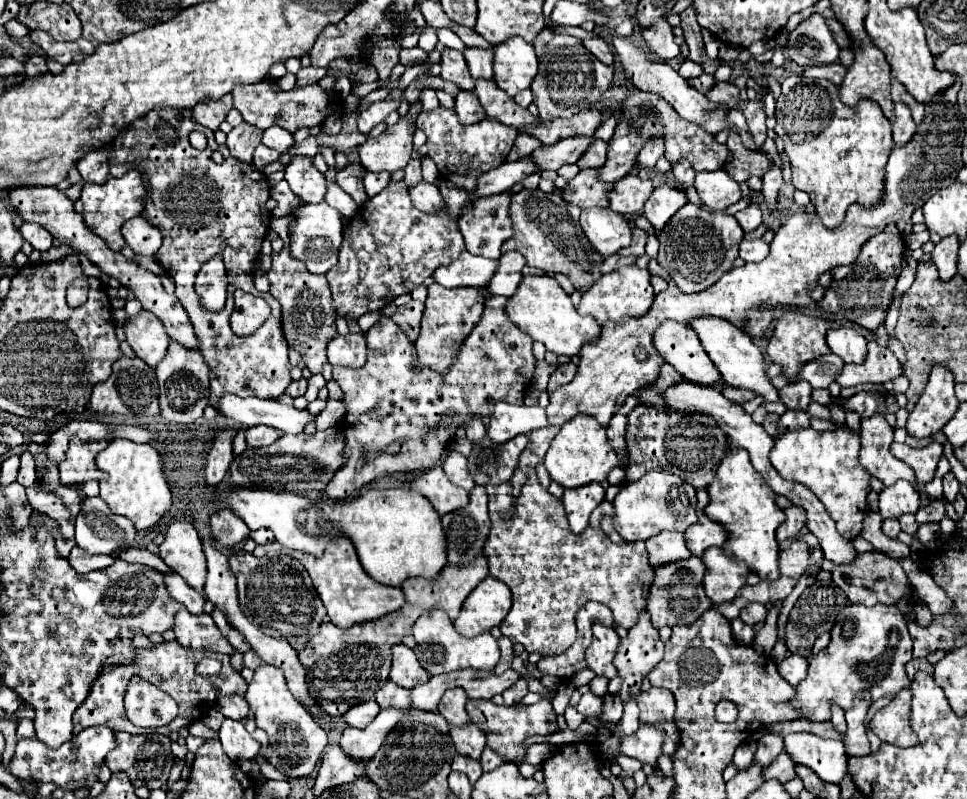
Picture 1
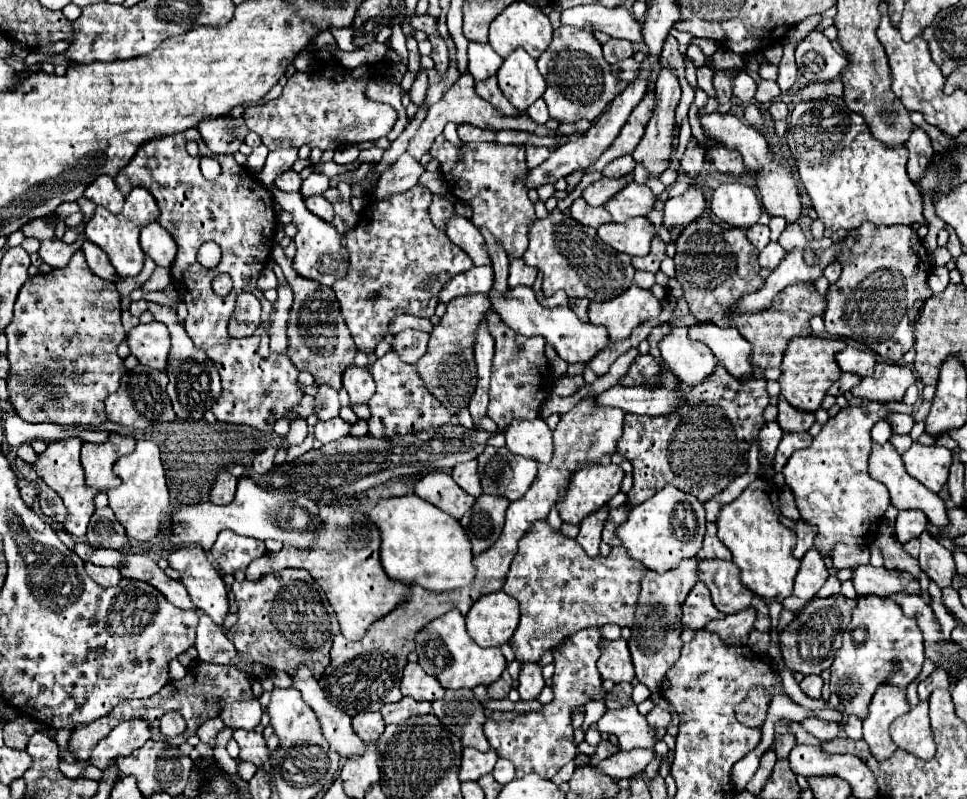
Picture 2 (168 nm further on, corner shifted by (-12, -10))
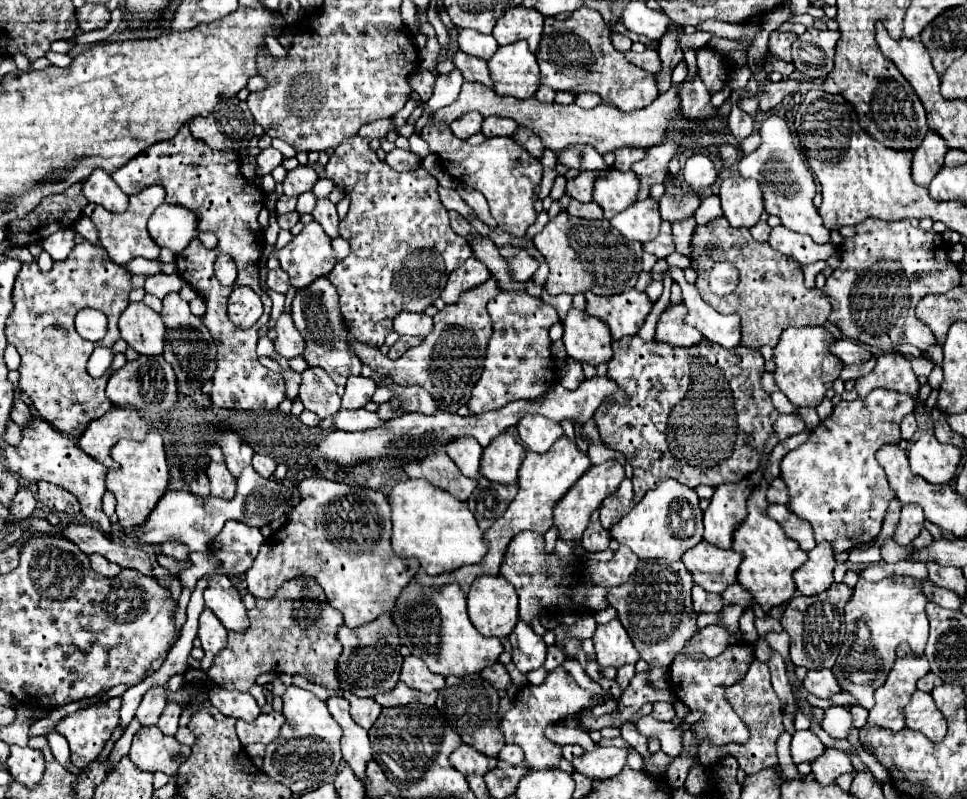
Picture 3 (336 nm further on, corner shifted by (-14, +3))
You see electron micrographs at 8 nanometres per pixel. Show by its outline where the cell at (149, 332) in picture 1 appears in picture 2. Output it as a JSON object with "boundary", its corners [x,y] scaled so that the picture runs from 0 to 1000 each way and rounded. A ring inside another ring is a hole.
{"boundary":[[[144,404],[138,409],[129,422],[135,444],[144,449],[144,454],[158,459],[158,462],[171,462],[173,442],[175,442],[175,414],[169,404]]]}

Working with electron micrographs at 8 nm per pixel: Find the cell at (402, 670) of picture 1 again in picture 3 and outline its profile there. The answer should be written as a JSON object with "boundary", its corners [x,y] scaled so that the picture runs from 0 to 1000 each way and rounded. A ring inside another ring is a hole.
{"boundary":[[[429,821],[419,824],[415,836],[415,854],[433,866],[448,866],[460,859],[460,849],[454,844],[446,844],[446,839],[442,839],[442,834],[435,829],[435,824]]]}

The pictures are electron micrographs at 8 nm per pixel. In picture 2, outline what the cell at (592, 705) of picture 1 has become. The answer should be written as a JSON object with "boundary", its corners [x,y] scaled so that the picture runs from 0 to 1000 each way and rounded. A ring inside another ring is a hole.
{"boundary":[[[657,882],[638,890],[628,890],[617,907],[622,917],[638,920],[642,940],[650,940],[657,935],[675,937],[679,930],[677,912],[671,910],[669,900],[659,890]]]}

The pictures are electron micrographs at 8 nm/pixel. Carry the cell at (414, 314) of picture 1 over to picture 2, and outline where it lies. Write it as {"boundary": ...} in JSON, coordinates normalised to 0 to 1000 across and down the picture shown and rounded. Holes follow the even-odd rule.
{"boundary":[[[415,414],[415,419],[408,419],[406,424],[406,439],[417,454],[431,454],[431,449],[442,439],[442,427],[444,419],[440,414]]]}

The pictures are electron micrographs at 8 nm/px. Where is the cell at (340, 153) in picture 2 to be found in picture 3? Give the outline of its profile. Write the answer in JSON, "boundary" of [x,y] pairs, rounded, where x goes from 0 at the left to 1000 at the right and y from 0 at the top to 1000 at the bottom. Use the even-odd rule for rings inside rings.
{"boundary":[[[315,205],[315,208],[307,208],[305,213],[299,213],[297,215],[297,223],[293,225],[293,238],[297,245],[309,245],[317,238],[324,235],[324,230],[328,228],[328,215],[322,205]]]}

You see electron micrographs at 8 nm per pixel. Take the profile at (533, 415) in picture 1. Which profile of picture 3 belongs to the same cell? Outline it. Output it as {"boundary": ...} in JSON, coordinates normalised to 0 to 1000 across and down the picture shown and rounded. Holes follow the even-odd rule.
{"boundary":[[[543,518],[537,531],[535,531],[535,541],[537,548],[541,551],[541,556],[557,568],[564,568],[570,563],[572,553],[582,546],[582,538],[576,528],[564,523],[564,521],[549,521]]]}

